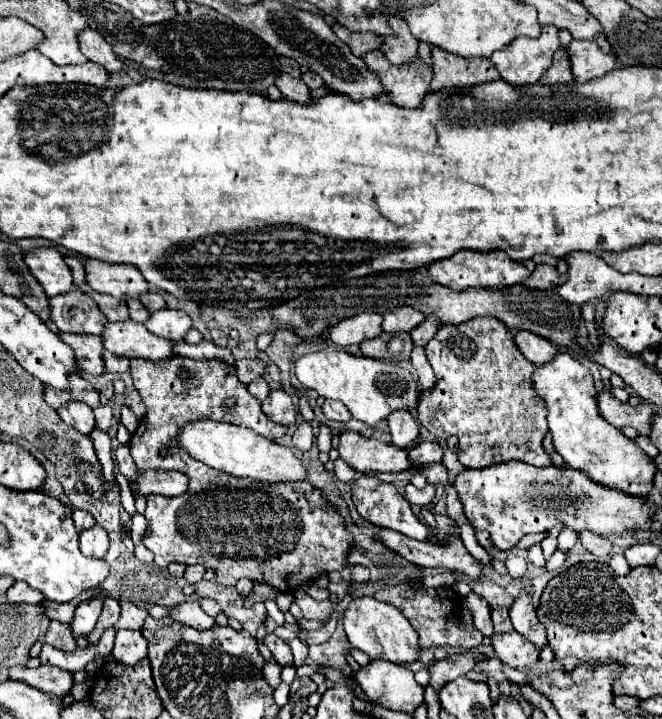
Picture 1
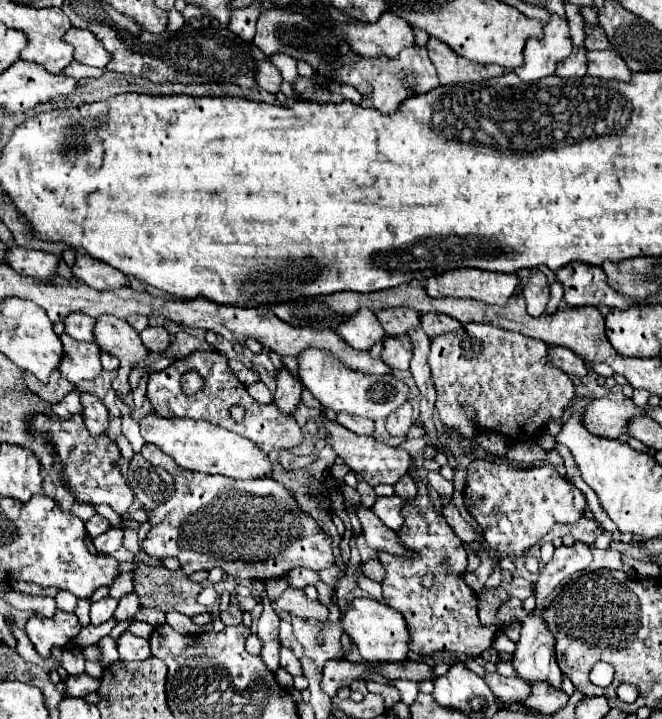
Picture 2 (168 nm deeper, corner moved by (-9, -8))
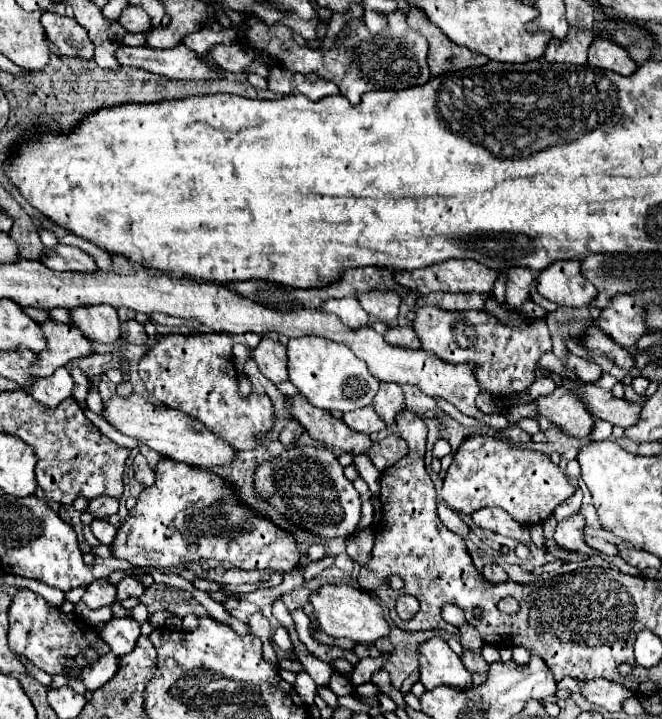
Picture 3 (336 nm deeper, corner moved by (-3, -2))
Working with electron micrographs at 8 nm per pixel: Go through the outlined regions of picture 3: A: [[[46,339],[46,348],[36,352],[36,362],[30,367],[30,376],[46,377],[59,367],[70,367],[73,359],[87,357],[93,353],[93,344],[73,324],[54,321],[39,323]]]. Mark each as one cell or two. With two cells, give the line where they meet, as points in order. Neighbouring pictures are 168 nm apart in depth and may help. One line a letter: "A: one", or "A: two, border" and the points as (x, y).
A: one

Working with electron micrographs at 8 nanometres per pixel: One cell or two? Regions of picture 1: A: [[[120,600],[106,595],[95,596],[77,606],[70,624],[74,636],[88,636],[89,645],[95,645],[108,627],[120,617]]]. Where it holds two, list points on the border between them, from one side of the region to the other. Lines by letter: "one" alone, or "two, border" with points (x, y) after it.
A: two, border (104, 595), (102, 609), (88, 636)

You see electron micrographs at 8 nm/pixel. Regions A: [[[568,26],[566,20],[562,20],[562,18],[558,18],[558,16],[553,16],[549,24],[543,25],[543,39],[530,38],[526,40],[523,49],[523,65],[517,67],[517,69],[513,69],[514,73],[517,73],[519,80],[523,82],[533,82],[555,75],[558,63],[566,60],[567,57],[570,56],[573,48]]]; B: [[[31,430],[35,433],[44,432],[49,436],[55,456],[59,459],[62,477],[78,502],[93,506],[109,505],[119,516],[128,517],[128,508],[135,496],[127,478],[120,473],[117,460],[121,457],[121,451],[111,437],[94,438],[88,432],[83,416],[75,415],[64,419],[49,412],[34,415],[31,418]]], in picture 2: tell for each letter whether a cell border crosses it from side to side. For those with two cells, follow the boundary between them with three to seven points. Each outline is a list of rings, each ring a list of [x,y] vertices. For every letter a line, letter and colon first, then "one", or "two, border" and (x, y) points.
A: one
B: one

